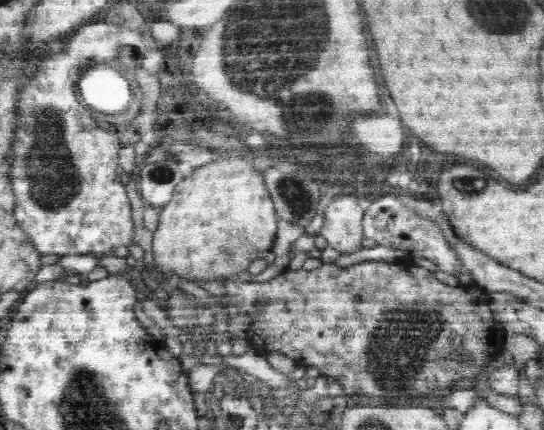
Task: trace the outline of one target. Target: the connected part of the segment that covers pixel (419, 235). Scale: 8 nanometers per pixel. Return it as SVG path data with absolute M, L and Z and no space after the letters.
M386 194L380 198L372 198L372 205L363 214L362 228L365 238L370 238L377 245L386 246L386 248L402 250L407 256L415 255L432 260L438 265L439 270L457 278L460 272L466 273L454 249L443 237L433 220L431 218L426 220L425 216L417 216L411 208L409 202L404 204L392 195Z

